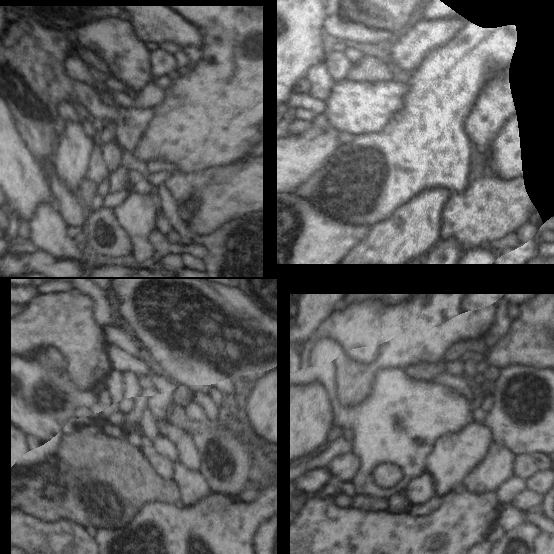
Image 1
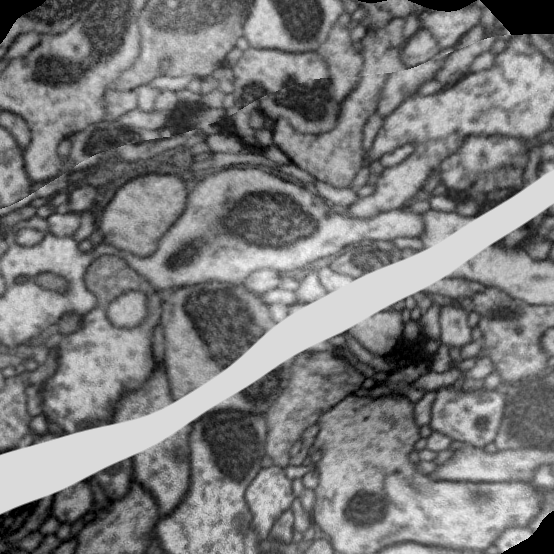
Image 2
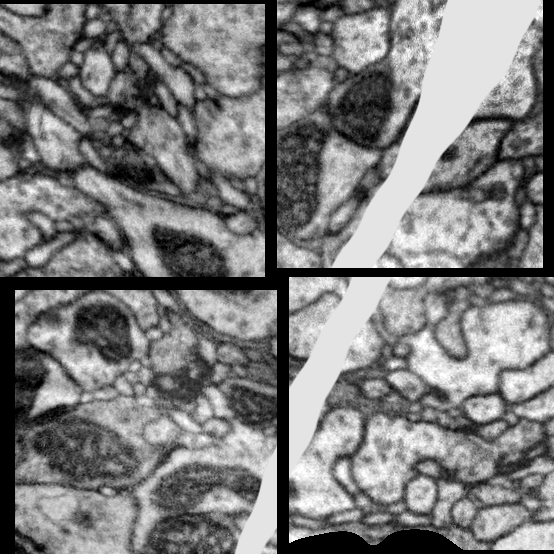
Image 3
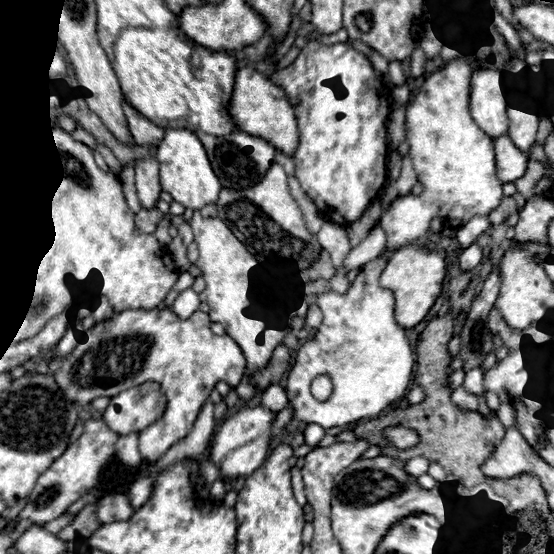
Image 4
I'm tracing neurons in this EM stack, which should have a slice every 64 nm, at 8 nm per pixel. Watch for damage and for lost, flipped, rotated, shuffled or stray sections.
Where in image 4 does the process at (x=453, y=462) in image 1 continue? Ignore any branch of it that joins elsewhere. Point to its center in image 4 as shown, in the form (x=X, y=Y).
(x=488, y=92)

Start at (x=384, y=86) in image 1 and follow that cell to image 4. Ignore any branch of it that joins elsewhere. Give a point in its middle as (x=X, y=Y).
(x=187, y=175)

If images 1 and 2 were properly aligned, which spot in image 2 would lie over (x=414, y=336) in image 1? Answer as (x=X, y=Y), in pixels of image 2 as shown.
(x=93, y=346)

